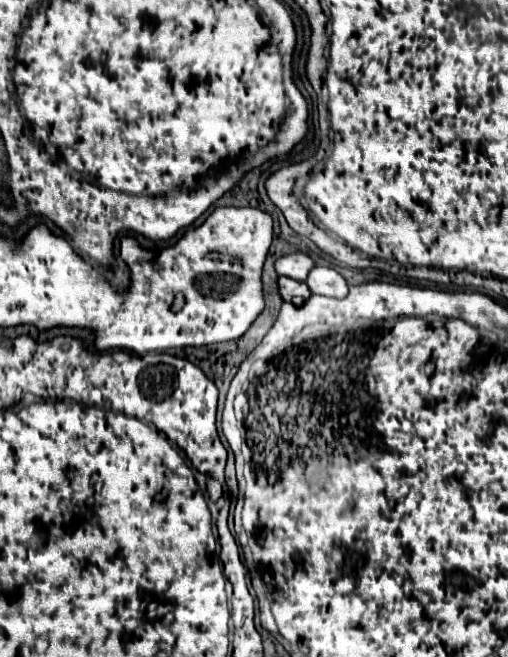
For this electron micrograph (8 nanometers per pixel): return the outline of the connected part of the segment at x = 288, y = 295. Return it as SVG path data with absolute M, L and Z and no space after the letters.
M286 276L278 278L278 292L284 302L290 302L294 306L302 306L310 298L310 290L304 282L298 282Z

